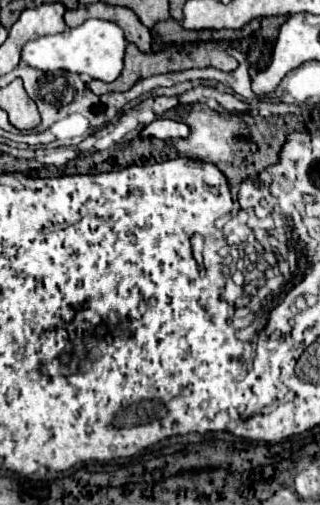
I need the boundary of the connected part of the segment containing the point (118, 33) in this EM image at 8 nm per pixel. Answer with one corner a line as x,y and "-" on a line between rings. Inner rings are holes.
86,20
78,28
68,28
62,34
52,34
52,36
40,36
32,42
28,42
22,48
22,62
40,70
40,72
56,72
56,70
66,70
66,72
76,72
94,80
102,82
114,82
124,66
124,32
108,22
108,20

